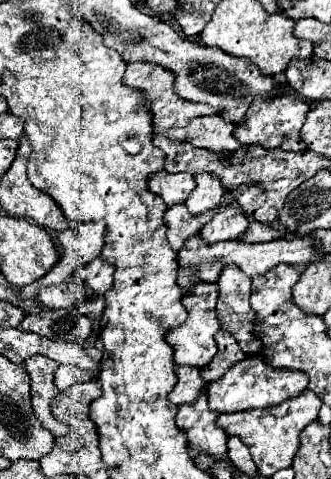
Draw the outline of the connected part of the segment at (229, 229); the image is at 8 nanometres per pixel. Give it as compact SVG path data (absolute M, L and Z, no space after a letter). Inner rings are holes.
M221 208L223 212L217 212L209 222L201 228L201 236L207 242L217 242L217 240L237 240L239 234L243 234L249 226L249 220L241 208Z

